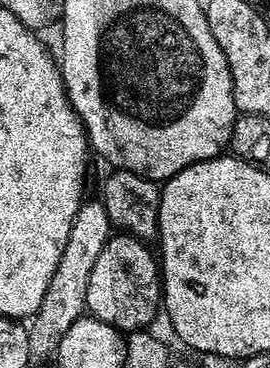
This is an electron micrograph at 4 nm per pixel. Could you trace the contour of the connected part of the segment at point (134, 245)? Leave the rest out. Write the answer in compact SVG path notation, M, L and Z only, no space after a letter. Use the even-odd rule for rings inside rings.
M123 231L113 235L97 255L97 264L93 266L93 272L89 275L89 291L87 292L86 312L99 321L109 323L120 331L143 331L155 316L161 313L161 269L157 264L154 252L146 249L140 238L132 237L130 233Z

